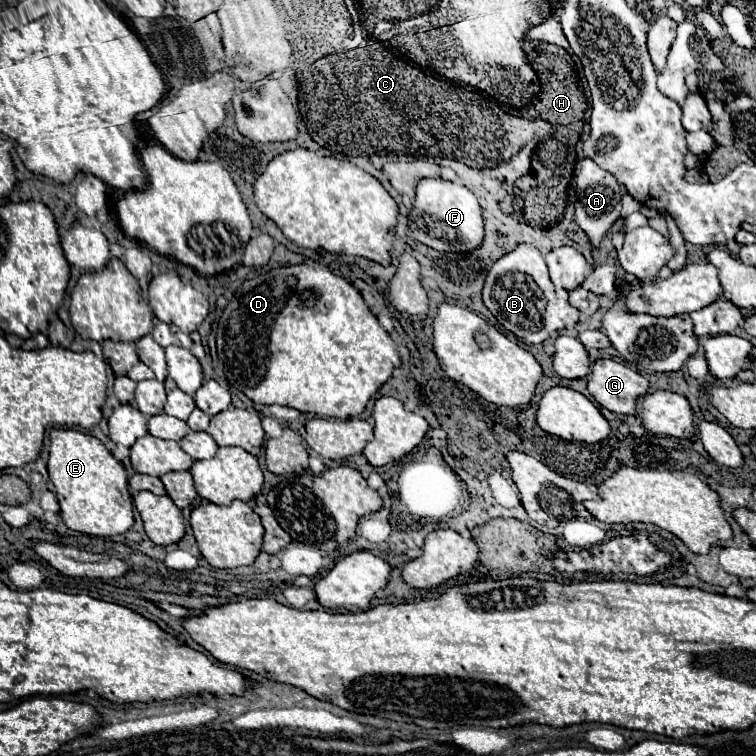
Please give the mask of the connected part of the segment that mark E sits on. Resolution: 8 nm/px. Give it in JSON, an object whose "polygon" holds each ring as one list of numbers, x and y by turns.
{"polygon":[[54,428,50,432,48,474,56,488,62,520,70,530,110,538,134,526,134,504,128,492,126,470,98,438,70,428]]}

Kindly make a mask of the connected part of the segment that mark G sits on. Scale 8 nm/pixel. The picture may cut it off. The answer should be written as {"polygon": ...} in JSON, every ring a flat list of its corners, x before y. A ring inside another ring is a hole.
{"polygon":[[596,360,588,374,588,392,610,412,634,414,636,398,648,392,648,380,616,360]]}

